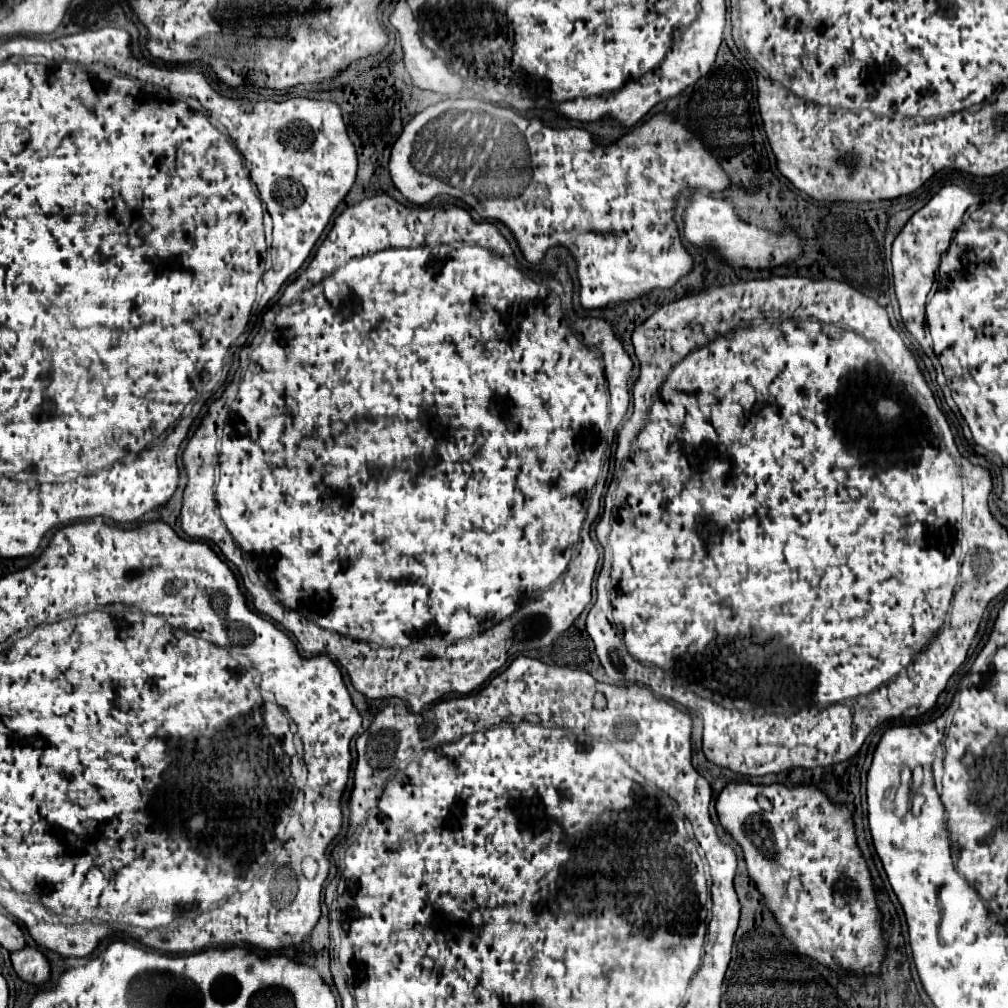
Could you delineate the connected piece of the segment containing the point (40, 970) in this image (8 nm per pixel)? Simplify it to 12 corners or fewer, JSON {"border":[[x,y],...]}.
{"border":[[34,947],[12,953],[16,975],[32,985],[50,979],[46,957]]}

